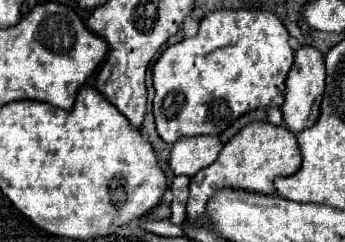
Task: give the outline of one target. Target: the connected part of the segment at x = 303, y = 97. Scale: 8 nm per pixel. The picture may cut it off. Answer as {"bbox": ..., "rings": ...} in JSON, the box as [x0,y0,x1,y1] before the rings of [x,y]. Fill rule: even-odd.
{"bbox":[281,45,325,133],"rings":[[[305,45],[295,53],[295,63],[287,75],[287,95],[285,103],[281,105],[283,125],[287,125],[287,129],[293,133],[309,129],[319,119],[323,91],[325,91],[325,59],[321,51]]]}

